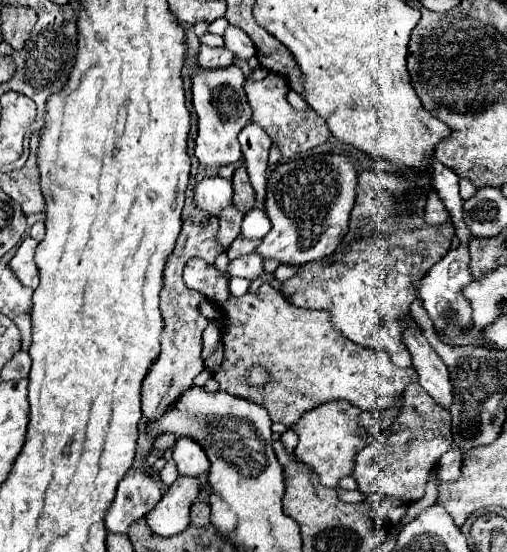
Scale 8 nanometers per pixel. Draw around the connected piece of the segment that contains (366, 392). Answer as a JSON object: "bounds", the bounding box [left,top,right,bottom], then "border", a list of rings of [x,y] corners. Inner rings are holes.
{"bounds":[204,283,418,427],"border":[[[262,283],[258,293],[248,291],[242,297],[230,295],[228,303],[224,303],[224,307],[222,307],[222,313],[224,313],[224,319],[228,321],[228,325],[220,331],[218,347],[204,361],[206,371],[220,383],[222,391],[262,405],[270,413],[272,421],[278,421],[286,427],[292,427],[306,411],[310,411],[326,401],[332,401],[332,399],[346,399],[364,411],[388,409],[400,397],[404,387],[408,383],[416,381],[416,377],[418,377],[412,367],[410,369],[396,367],[390,361],[388,353],[374,351],[374,349],[362,349],[360,345],[346,339],[340,331],[336,331],[332,327],[328,313],[298,309],[292,303],[286,303],[284,295],[274,291],[270,283]],[[252,365],[262,365],[270,371],[270,375],[272,375],[270,385],[266,385],[264,389],[252,389],[242,379],[246,375],[248,367],[252,367]]]}

